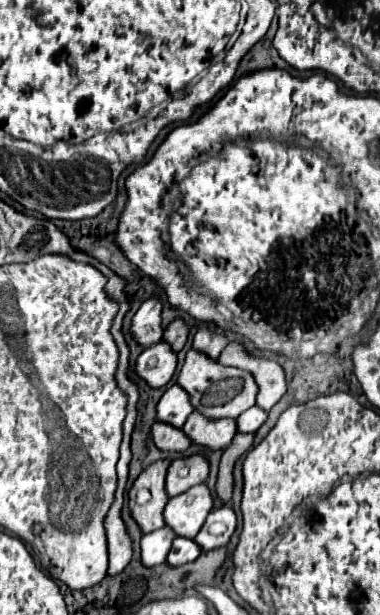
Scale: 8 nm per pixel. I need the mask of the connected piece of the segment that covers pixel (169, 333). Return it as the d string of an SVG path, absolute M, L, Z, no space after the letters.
M176 318L174 322L170 322L170 326L164 330L164 340L168 340L174 350L182 350L186 340L188 340L186 322L182 318Z

